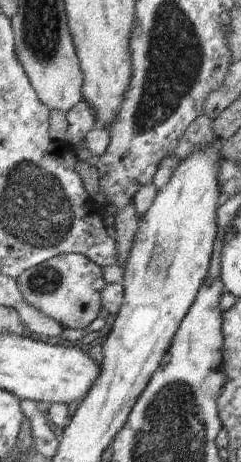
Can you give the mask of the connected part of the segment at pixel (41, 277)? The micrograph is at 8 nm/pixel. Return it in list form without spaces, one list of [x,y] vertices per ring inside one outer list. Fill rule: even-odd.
[[[77,253],[57,255],[40,262],[33,268],[25,270],[16,281],[22,297],[29,306],[55,319],[64,328],[82,329],[97,318],[102,307],[100,292],[106,285],[102,267],[90,258]]]

